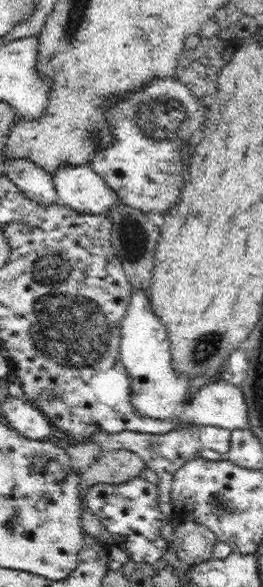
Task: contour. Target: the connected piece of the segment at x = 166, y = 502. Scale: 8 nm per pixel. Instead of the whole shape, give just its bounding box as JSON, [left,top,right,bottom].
[92,424,232,520]

